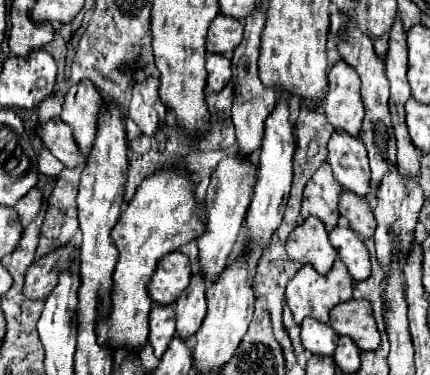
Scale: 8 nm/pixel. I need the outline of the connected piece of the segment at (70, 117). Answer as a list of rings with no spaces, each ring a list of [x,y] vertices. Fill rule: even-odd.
[[[83,79],[81,83],[73,85],[65,95],[63,111],[59,117],[73,129],[73,137],[85,155],[91,151],[93,141],[97,137],[101,109],[103,97],[97,87],[89,83],[89,79]]]

